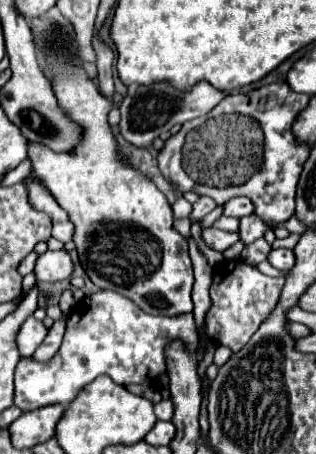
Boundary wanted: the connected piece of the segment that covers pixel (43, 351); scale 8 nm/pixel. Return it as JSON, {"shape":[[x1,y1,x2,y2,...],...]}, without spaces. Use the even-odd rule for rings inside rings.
{"shape":[[63,314,63,318,57,320,57,322,53,324,53,328,49,330,47,338,43,340,43,344,33,352,33,356,31,356,33,360,37,360,37,362,47,362,47,360,51,360,51,356,55,356,55,352,57,352,59,346,61,346,63,334,65,334,65,322,67,322,67,316]]}

